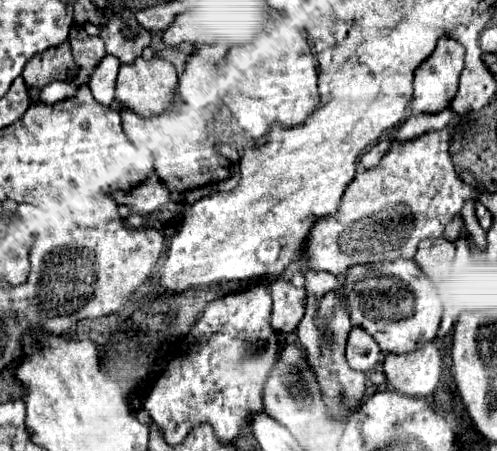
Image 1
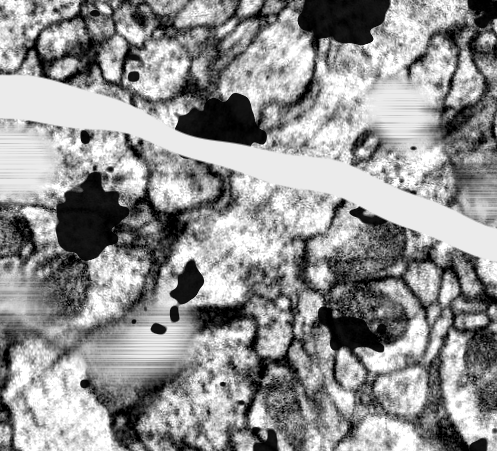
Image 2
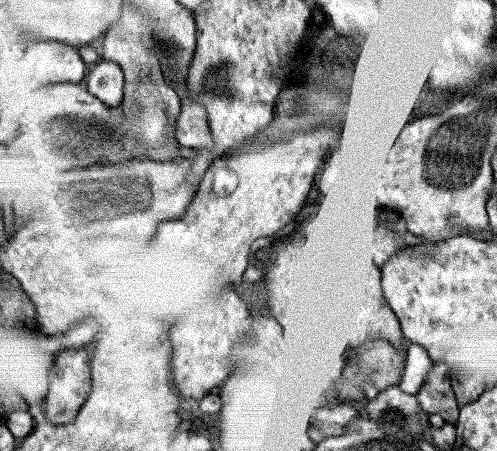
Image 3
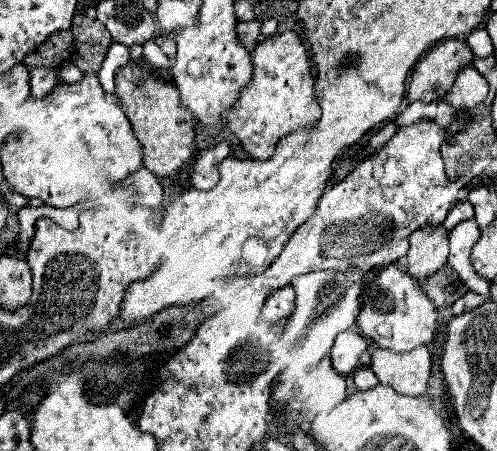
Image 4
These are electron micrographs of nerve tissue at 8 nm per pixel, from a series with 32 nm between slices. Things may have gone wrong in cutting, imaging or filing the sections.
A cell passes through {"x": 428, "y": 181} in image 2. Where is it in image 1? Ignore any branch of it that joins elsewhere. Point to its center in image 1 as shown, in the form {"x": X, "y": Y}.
{"x": 386, "y": 212}

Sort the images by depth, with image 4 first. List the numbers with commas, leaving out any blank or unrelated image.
4, 3, 1, 2

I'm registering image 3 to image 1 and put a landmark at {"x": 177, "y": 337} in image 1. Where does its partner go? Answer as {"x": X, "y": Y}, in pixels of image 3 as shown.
{"x": 288, "y": 86}

